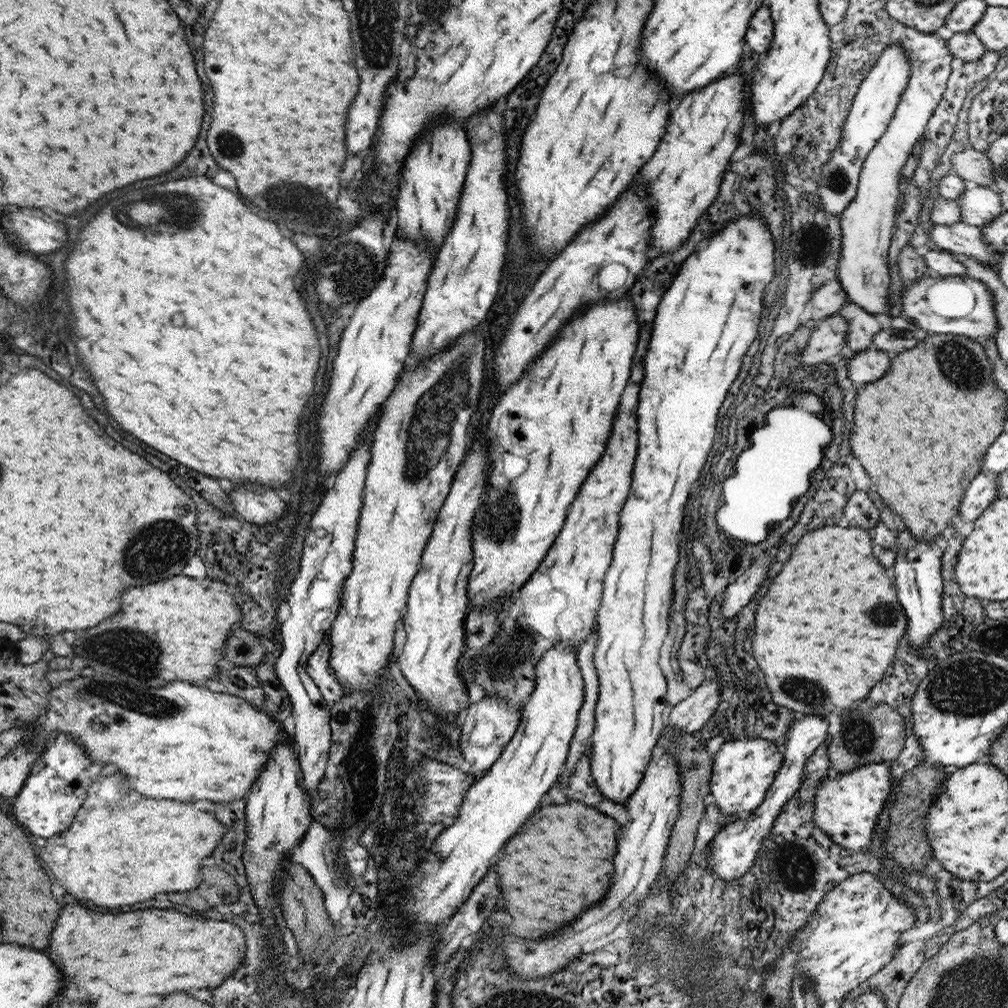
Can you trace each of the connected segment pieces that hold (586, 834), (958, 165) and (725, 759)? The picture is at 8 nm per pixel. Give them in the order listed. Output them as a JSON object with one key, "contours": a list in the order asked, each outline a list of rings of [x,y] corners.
{"contours":[[[[577,801],[538,808],[532,822],[514,838],[514,852],[498,864],[500,886],[512,916],[512,924],[504,928],[504,933],[525,940],[550,936],[578,920],[594,902],[600,902],[612,882],[618,826],[596,807]]],[[[964,150],[952,158],[952,172],[964,180],[974,180],[980,186],[991,186],[995,172],[986,152]]],[[[766,739],[732,740],[722,744],[716,753],[709,784],[715,805],[726,816],[737,816],[740,810],[752,813],[765,800],[766,791],[782,767],[782,748]]]]}

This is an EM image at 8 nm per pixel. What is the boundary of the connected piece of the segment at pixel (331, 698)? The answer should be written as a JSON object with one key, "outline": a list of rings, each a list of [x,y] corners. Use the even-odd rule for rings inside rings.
{"outline":[[[325,641],[314,654],[306,661],[306,672],[314,679],[319,686],[320,692],[328,702],[338,702],[345,695],[345,688],[329,667],[330,644]]]}

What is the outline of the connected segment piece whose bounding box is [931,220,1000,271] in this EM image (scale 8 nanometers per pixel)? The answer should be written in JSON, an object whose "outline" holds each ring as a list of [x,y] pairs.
{"outline":[[[964,221],[955,222],[948,226],[934,223],[931,239],[938,249],[944,249],[955,254],[966,254],[975,258],[982,266],[993,266],[996,271],[999,263],[994,263],[995,250],[985,241],[980,227],[966,224]]]}

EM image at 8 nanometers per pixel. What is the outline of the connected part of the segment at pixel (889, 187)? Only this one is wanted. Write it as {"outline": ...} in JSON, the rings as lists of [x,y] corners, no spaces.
{"outline":[[[906,26],[904,35],[897,40],[911,62],[911,75],[900,103],[896,107],[884,134],[875,147],[867,154],[861,173],[856,196],[842,211],[841,255],[837,264],[838,282],[846,290],[854,305],[864,309],[871,316],[883,322],[889,320],[892,309],[890,302],[890,271],[888,266],[889,246],[895,228],[902,167],[906,164],[911,150],[924,134],[928,119],[943,98],[952,68],[953,56],[947,41],[936,32],[920,32]]]}

